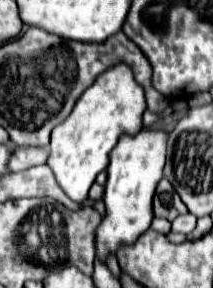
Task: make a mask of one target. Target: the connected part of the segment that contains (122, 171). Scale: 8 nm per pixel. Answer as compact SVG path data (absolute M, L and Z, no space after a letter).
M144 128L138 134L122 134L110 154L108 182L104 188L106 218L96 232L96 256L104 262L108 252L116 252L120 244L132 244L152 222L152 196L162 178L166 162L166 140L168 132Z

